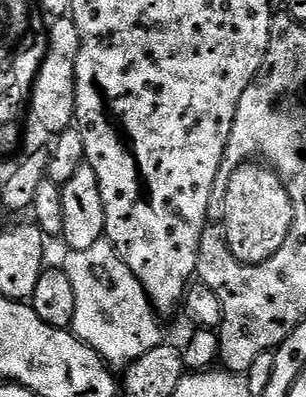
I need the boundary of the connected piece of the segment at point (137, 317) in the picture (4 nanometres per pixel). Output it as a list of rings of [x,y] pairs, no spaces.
[[[103,239],[95,243],[95,247],[87,247],[87,251],[72,251],[68,256],[63,272],[71,279],[75,291],[71,332],[77,338],[100,353],[113,367],[128,367],[147,355],[147,351],[163,344],[162,318],[149,302],[145,288],[131,267],[127,267],[110,241]]]

